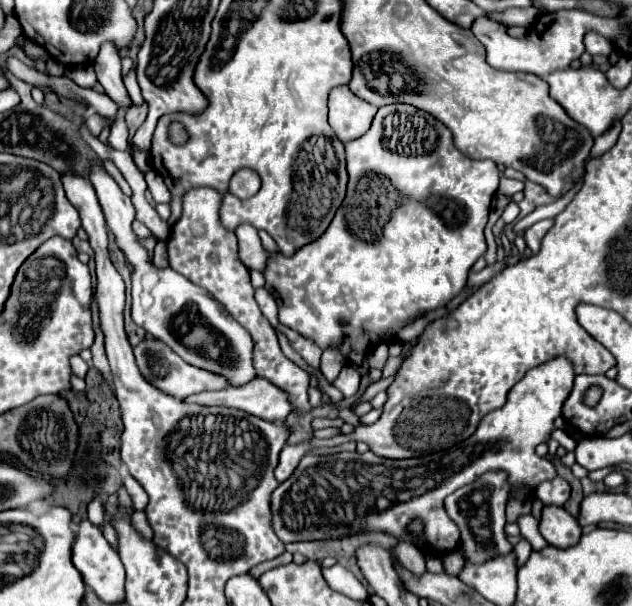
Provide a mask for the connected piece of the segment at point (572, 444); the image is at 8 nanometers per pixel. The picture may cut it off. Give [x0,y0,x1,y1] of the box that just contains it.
[550,429,577,452]

